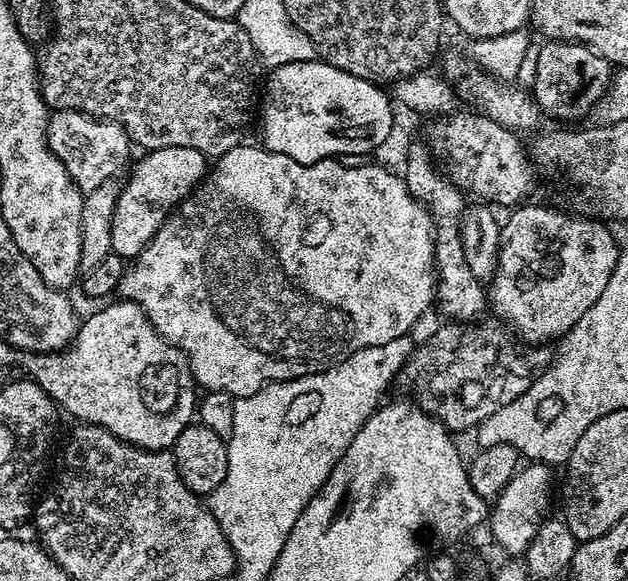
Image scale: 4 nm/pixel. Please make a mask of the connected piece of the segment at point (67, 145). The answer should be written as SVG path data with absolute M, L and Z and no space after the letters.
M57 110L47 120L47 147L65 164L77 188L84 192L115 178L133 151L133 143L125 128L104 118L94 118L80 110Z

